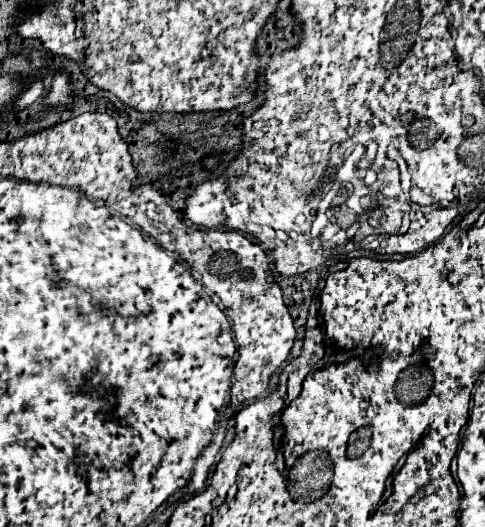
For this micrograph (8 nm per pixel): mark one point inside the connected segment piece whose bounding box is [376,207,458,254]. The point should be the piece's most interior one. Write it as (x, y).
(422, 232)

